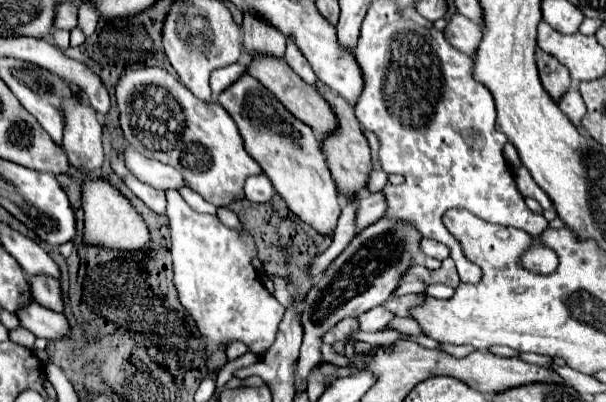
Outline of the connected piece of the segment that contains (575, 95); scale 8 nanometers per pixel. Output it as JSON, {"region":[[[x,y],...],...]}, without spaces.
{"region":[[[571,88],[571,90],[569,90],[569,96],[565,96],[565,100],[561,100],[559,108],[561,108],[561,112],[565,112],[565,116],[567,116],[577,128],[581,128],[581,120],[583,120],[583,116],[587,114],[587,108],[585,108],[585,104],[583,104],[581,94],[579,94],[577,88]]]}

